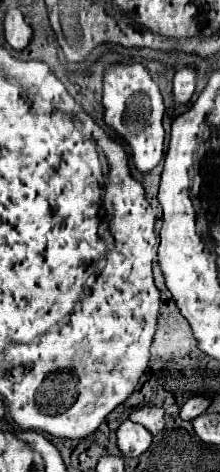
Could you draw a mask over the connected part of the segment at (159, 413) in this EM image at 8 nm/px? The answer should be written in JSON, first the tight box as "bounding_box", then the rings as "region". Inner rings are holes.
{"bounding_box":[129,405,165,435],"region":[[[153,405],[153,407],[141,407],[135,409],[129,417],[135,423],[141,423],[143,427],[147,427],[153,435],[159,433],[165,425],[165,409],[161,405]]]}

